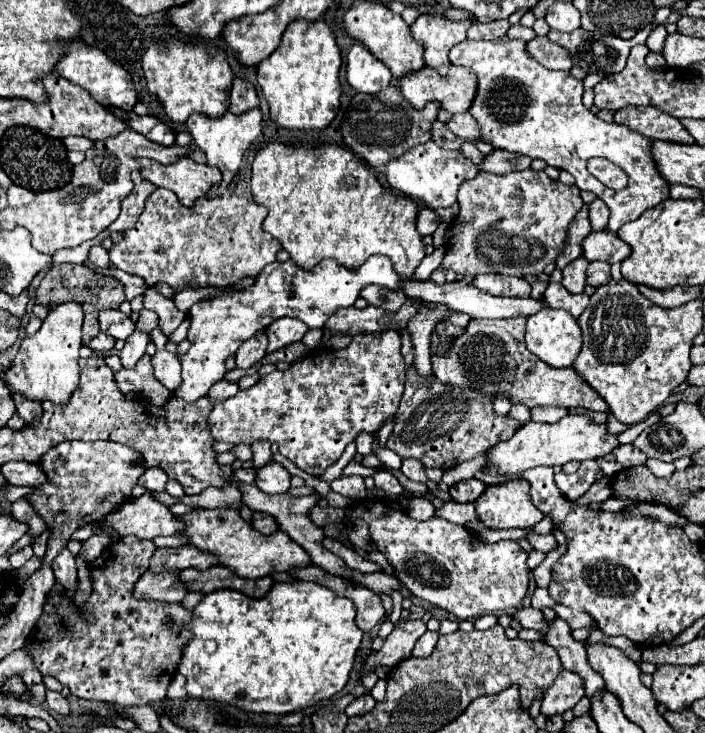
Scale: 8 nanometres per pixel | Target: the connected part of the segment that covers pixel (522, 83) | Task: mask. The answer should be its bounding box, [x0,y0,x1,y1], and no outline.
[448,36,668,232]

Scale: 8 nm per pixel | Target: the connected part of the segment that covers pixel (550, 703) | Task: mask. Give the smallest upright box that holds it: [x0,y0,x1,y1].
[542,670,584,716]

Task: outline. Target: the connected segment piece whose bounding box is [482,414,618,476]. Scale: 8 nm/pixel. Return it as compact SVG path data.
M564 416L556 424L542 424L542 422L528 422L524 424L510 440L500 442L486 450L486 464L482 470L496 470L500 476L518 476L536 466L562 466L570 460L586 460L598 458L612 452L618 446L614 434L606 430L604 424L592 422L588 416Z

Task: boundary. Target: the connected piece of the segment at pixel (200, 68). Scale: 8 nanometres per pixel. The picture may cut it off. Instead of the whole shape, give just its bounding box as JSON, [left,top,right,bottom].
[142,36,232,124]

